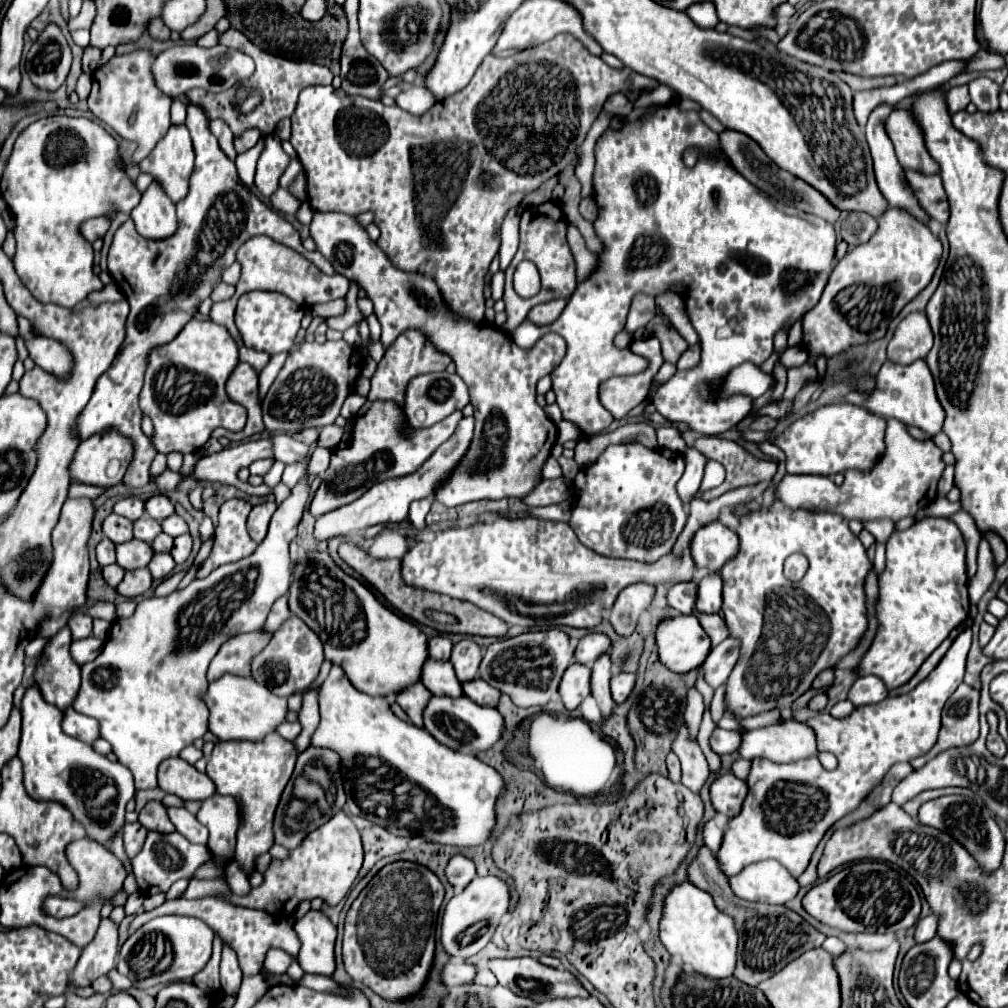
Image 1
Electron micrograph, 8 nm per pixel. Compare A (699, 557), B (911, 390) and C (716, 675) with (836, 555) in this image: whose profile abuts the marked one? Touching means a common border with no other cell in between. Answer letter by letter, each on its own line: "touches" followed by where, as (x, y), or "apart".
A: touches (736, 553)
B: apart
C: touches (738, 657)

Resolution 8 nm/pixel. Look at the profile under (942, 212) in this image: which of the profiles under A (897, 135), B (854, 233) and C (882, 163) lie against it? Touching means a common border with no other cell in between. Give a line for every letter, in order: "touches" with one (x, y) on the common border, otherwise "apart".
A: touches (921, 172)
B: apart
C: touches (915, 194)

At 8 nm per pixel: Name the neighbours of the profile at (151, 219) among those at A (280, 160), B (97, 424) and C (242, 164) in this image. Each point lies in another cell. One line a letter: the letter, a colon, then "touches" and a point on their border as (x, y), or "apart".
A: apart
B: touches (161, 238)
C: apart

